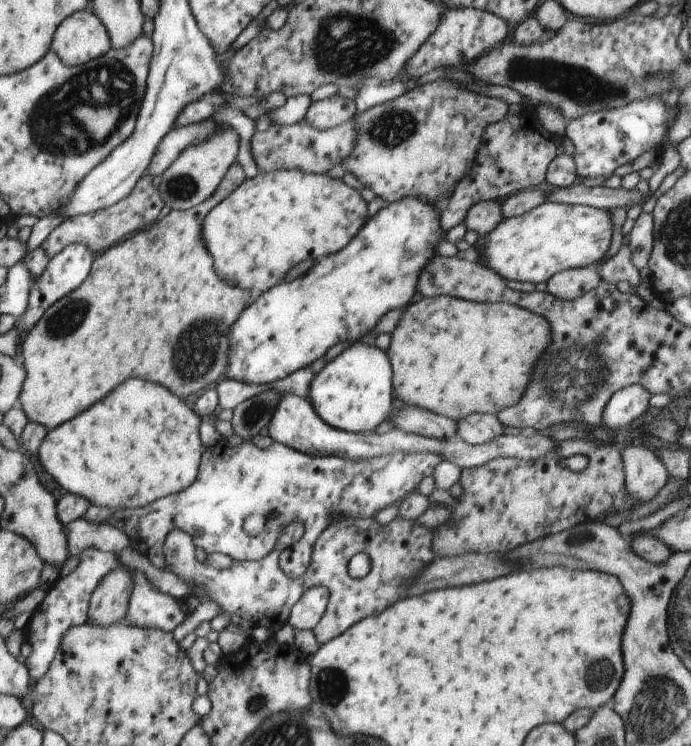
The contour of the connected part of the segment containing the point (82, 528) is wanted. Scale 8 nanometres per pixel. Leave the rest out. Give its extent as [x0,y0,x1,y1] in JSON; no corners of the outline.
[66,517,134,558]

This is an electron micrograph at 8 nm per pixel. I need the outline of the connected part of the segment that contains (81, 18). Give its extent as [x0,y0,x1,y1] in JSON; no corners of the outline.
[53,10,113,66]

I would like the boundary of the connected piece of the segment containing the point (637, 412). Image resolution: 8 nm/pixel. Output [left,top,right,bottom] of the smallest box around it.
[603,385,650,435]

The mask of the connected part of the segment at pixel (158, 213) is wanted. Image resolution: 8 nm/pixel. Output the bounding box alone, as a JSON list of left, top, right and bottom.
[42,173,166,258]

